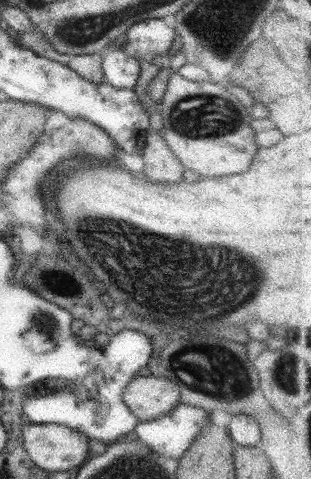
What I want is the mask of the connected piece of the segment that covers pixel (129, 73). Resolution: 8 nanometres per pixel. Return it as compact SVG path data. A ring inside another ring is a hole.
M110 45L103 51L104 82L113 88L132 89L139 78L139 65L128 49Z

